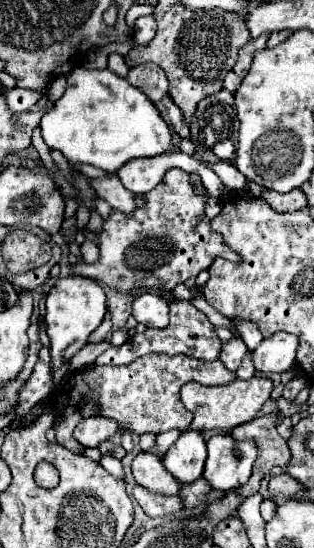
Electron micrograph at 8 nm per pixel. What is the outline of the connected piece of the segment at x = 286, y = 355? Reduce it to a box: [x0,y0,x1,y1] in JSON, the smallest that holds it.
[252,333,298,373]

